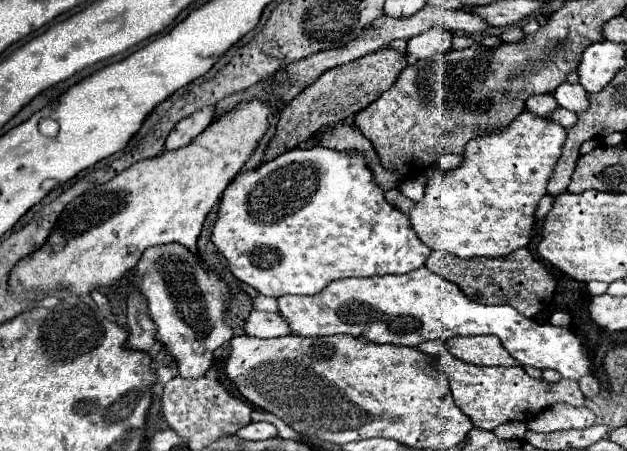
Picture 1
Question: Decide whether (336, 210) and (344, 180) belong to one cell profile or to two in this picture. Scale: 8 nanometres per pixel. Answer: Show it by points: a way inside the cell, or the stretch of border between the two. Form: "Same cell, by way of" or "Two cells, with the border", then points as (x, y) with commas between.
Same cell, by way of (338, 195)

